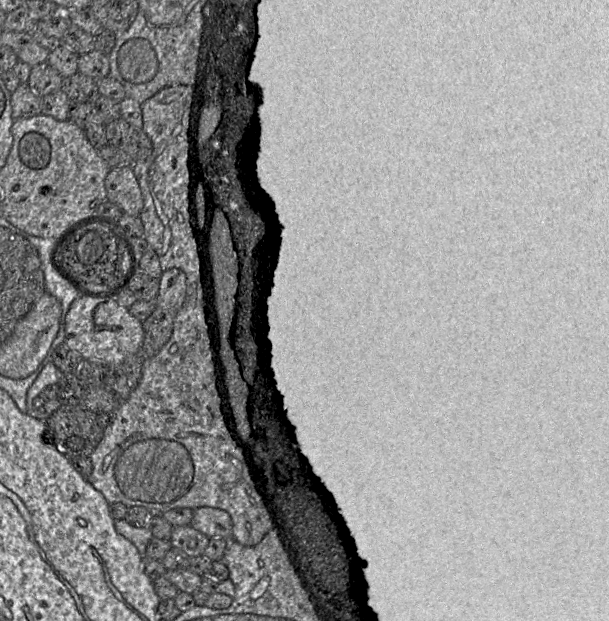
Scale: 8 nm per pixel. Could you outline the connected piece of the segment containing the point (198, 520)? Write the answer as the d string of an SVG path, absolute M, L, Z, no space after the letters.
M209 507L193 510L190 525L210 538L232 539L232 522L227 512Z

